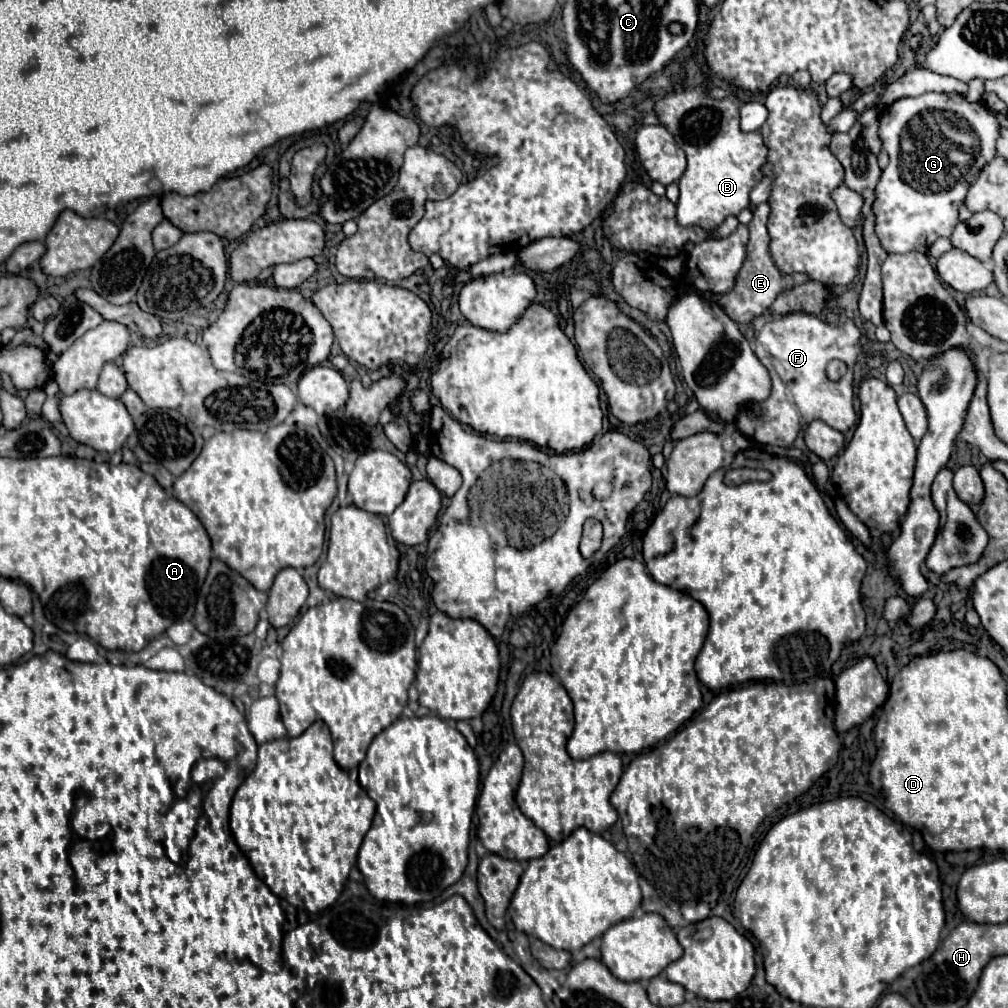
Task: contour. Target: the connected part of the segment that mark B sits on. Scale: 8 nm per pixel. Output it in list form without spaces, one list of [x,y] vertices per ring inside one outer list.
[[[705,85],[685,87],[681,93],[671,91],[655,103],[657,119],[687,155],[687,169],[679,179],[679,225],[699,225],[711,231],[729,215],[739,215],[749,207],[749,193],[763,179],[761,165],[765,163],[767,147],[759,131],[743,133],[739,129],[739,105],[737,97],[709,97]]]

